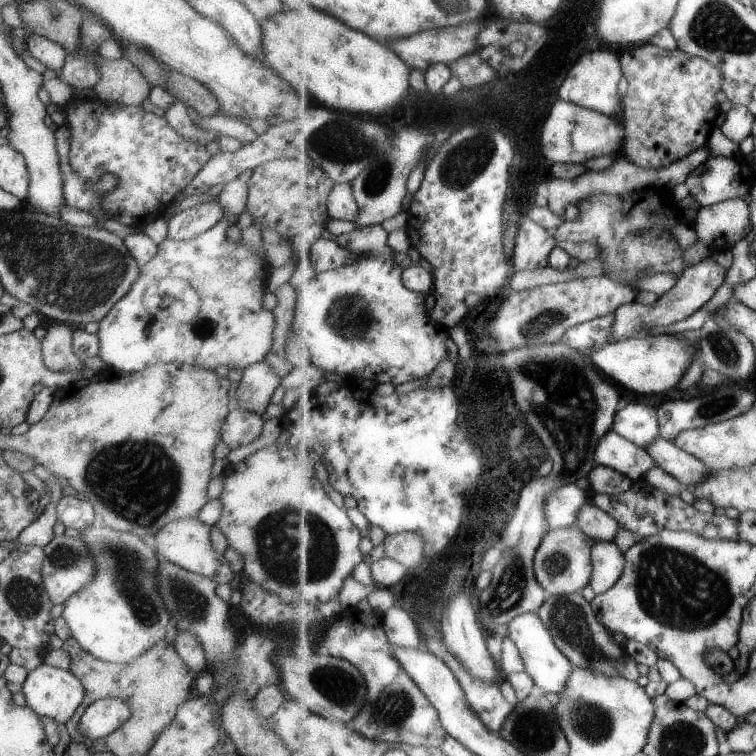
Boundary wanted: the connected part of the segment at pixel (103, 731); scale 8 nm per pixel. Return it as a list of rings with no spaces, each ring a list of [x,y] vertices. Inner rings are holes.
[[[96,699],[80,716],[78,730],[90,740],[98,740],[122,726],[129,716],[132,712],[125,700]]]

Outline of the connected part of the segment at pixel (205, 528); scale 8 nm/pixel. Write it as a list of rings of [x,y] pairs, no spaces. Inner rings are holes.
[[[182,518],[172,520],[164,525],[164,528],[155,535],[156,552],[162,555],[166,561],[181,566],[194,574],[199,574],[214,580],[216,584],[230,584],[234,578],[234,572],[223,554],[216,552],[211,541],[211,527],[196,518]]]

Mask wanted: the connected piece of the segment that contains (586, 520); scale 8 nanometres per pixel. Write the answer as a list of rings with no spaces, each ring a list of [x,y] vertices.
[[[592,502],[586,504],[586,507],[582,509],[576,525],[582,528],[582,532],[586,532],[588,536],[599,541],[610,542],[616,540],[618,532],[622,529],[617,518],[610,516],[609,512],[604,512]]]

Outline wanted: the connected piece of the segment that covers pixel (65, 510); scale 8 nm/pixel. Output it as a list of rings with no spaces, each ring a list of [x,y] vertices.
[[[64,495],[56,504],[57,522],[68,529],[84,530],[94,524],[96,512],[88,500],[78,499],[74,495]]]

